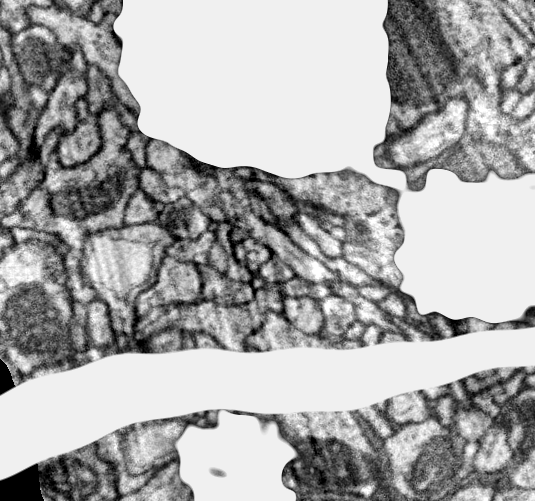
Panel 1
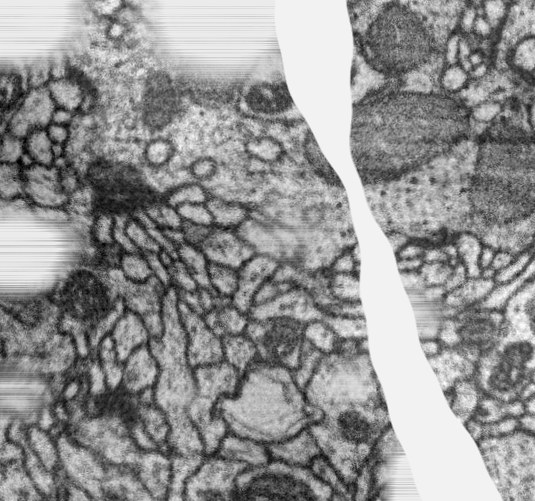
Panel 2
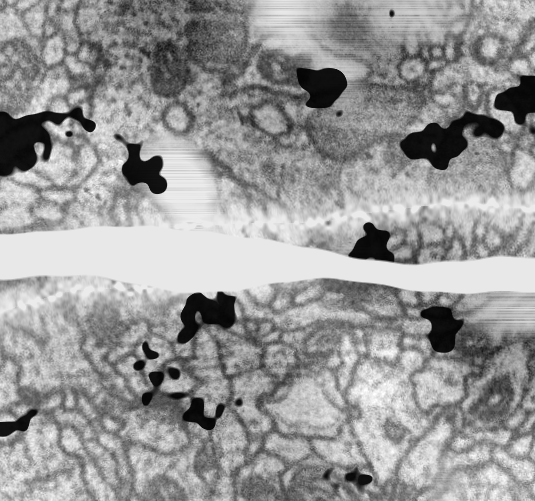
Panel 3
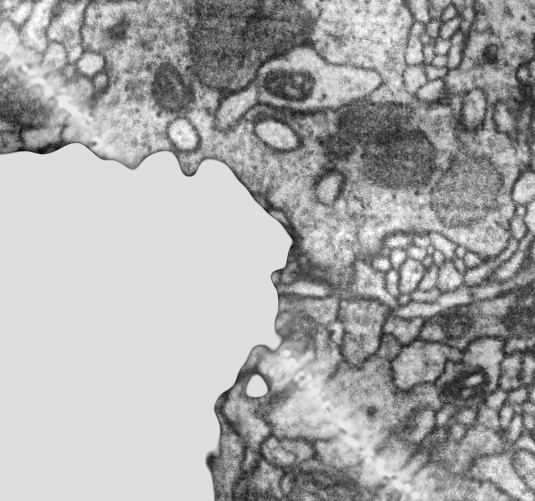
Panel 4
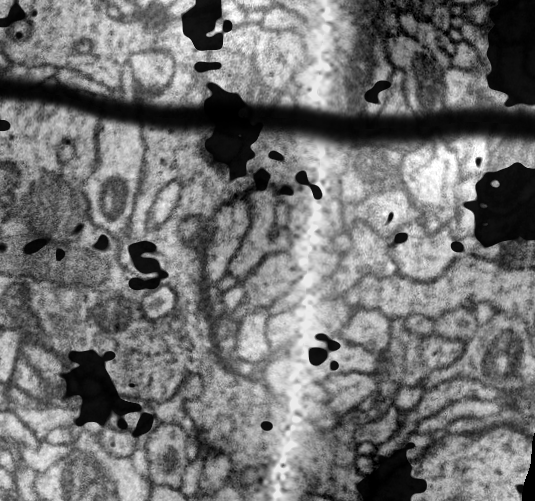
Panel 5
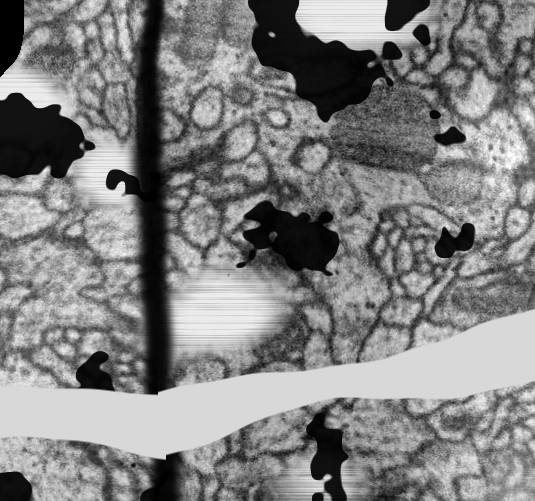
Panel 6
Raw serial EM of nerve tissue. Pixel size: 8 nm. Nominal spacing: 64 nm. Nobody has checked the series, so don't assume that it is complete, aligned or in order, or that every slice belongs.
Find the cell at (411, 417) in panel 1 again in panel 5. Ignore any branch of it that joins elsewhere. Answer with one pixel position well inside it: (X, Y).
(167, 457)

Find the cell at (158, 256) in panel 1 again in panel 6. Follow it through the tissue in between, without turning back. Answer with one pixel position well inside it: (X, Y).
(278, 426)

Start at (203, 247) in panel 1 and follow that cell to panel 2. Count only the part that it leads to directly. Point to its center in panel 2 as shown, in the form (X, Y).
(238, 352)

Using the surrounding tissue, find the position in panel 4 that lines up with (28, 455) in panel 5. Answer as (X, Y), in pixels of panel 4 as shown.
(34, 21)

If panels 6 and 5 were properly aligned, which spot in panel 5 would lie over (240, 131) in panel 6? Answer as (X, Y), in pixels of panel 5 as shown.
(179, 230)

